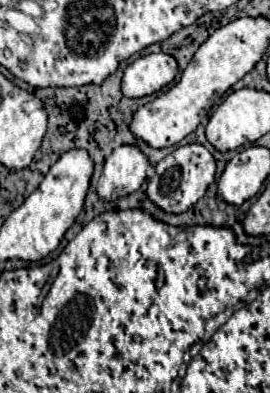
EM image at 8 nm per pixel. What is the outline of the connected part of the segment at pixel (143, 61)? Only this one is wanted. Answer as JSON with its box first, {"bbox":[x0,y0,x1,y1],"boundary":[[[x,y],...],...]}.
{"bbox":[122,53,178,97],"boundary":[[[150,53],[130,63],[122,77],[122,93],[126,97],[144,97],[158,93],[174,81],[178,63],[172,55]]]}

